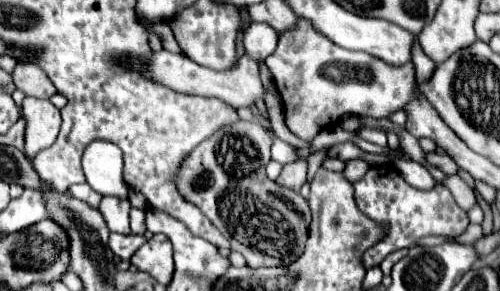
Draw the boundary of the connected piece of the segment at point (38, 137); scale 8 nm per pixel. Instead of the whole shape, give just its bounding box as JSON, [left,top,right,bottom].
[22,99,60,159]

